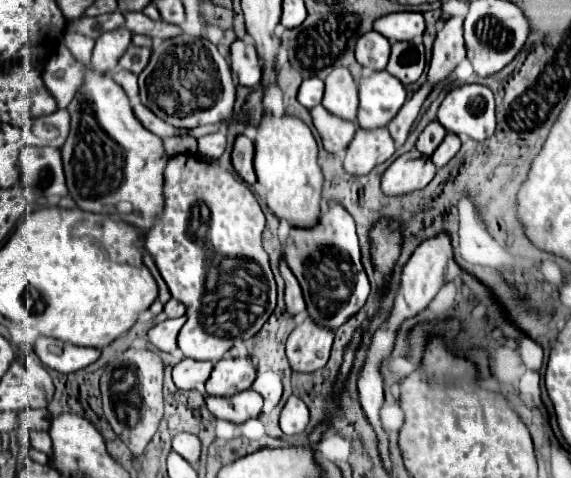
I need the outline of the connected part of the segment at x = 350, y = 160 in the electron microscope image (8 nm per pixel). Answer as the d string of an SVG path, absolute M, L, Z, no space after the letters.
M360 127L346 151L344 169L352 175L366 175L376 165L390 159L394 151L396 145L392 141L392 135L388 133L388 127L378 127L378 129Z

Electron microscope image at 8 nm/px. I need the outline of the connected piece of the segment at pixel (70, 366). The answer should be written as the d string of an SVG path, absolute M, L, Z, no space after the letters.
M50 337L36 339L36 355L40 357L42 365L58 371L58 373L74 373L98 361L100 349L92 347L74 347Z

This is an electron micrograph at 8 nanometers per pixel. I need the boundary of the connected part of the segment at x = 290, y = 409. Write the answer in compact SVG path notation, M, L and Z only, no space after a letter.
M290 395L290 399L286 401L282 415L280 415L280 429L284 431L284 435L292 437L292 435L300 435L306 431L310 423L310 413L308 407L304 405L304 401L296 395Z

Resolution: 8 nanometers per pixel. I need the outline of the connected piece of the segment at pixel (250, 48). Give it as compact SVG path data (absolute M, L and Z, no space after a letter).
M234 41L232 43L232 71L238 75L238 83L244 87L256 87L262 81L262 65L256 53L256 47L248 41Z

